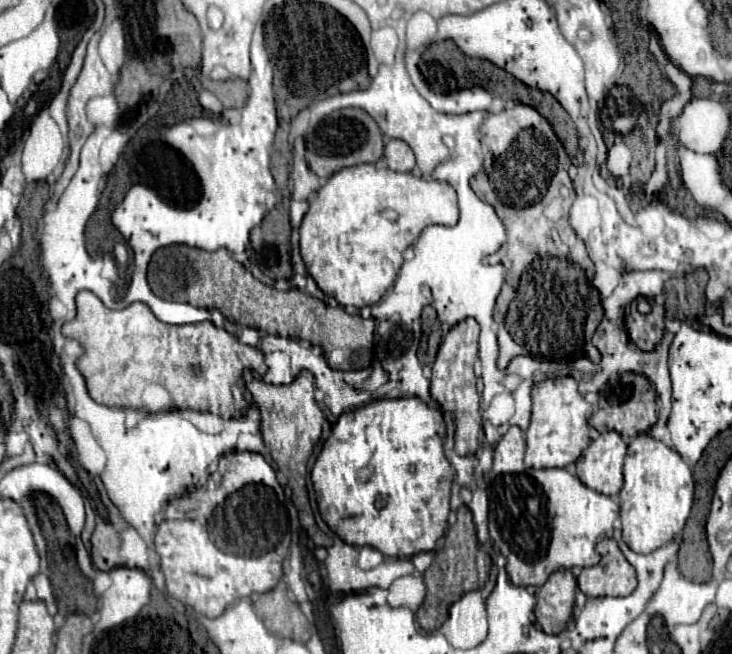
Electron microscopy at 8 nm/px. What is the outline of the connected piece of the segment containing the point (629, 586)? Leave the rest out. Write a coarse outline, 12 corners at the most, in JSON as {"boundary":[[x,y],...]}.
{"boundary":[[615,539],[577,577],[587,597],[625,597],[637,587]]}

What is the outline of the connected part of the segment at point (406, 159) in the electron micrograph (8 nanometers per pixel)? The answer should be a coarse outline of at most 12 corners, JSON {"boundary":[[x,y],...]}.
{"boundary":[[401,139],[385,145],[387,167],[393,171],[411,171],[415,155]]}

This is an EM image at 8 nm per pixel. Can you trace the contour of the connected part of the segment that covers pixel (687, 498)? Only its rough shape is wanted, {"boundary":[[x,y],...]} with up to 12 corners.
{"boundary":[[643,433],[625,455],[623,539],[651,553],[691,513],[681,455]]}

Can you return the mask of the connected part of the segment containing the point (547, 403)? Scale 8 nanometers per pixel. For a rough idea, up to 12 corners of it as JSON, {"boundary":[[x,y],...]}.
{"boundary":[[573,377],[533,387],[525,465],[567,467],[591,443]]}

